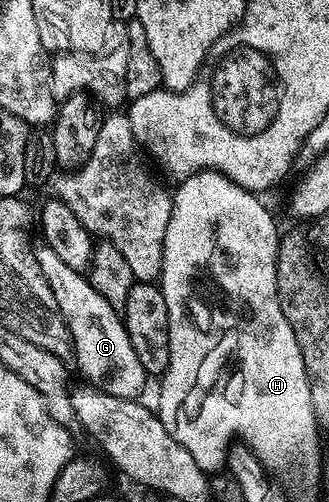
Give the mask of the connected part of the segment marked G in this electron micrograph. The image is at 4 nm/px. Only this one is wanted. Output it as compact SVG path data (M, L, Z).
M38 243L38 246L35 244L32 250L48 287L52 287L52 295L56 295L56 307L60 307L60 315L64 315L66 320L70 341L74 344L74 361L76 366L78 365L79 371L86 376L83 378L89 384L104 390L108 395L137 398L138 392L145 387L146 381L148 382L148 374L144 371L144 367L140 367L140 359L136 359L136 351L132 351L132 343L128 339L126 322L121 312L114 309L112 303L108 303L108 299L104 299L104 295L100 295L100 291L96 291L96 287L92 287L86 273L72 271L72 267L68 267L68 263L64 263L56 256L56 251L52 251L52 247Z

